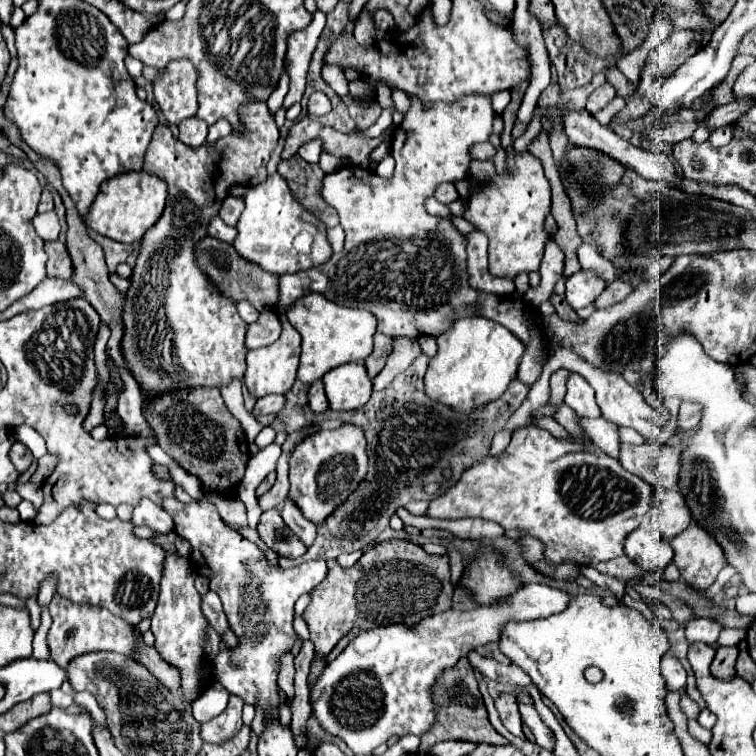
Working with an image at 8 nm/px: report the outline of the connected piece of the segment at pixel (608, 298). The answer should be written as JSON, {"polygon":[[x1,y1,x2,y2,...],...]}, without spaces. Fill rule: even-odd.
{"polygon":[[613,281,597,299,595,299,595,309,605,309,605,307,611,307,615,303,619,303,621,299,625,299,629,293,633,291,633,287,629,283,623,283,623,281]]}

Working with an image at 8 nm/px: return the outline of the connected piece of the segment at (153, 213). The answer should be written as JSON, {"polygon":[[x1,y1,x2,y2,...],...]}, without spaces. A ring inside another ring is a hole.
{"polygon":[[129,171,115,175,107,179,107,183,101,183,95,201,85,215,87,229,93,229,95,233,109,237,113,241,135,243,159,219,161,209,165,207,165,197,167,197,165,183,151,173]]}

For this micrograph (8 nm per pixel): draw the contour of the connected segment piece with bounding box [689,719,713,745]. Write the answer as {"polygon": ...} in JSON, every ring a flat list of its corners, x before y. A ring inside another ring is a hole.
{"polygon":[[689,721,689,733,691,733,691,737,695,737,697,741,701,741,701,743,705,743,705,745,709,745,711,743,711,739,713,739,713,733,711,731,707,731,707,729,703,729,697,721]]}

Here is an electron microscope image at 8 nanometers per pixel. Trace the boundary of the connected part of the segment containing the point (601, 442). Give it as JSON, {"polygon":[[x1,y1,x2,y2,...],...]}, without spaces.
{"polygon":[[585,417,579,419,579,427,581,431,585,431,585,435,597,443,597,447,601,447,601,451,605,451,607,455,617,459,619,453,619,435,617,435,617,427,609,421,605,421,603,417,589,421]]}

